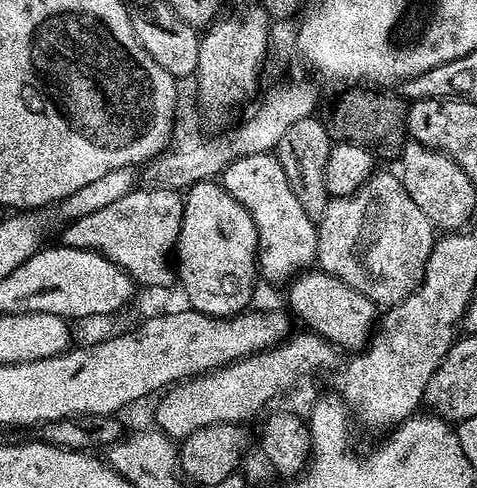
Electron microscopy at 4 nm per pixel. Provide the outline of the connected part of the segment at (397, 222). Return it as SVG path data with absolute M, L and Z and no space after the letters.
M375 171L352 194L335 196L326 203L322 215L316 220L318 252L316 264L329 276L340 278L357 292L362 292L378 306L393 306L411 296L422 283L429 255L436 241L436 229L431 220L412 202L402 179L393 171Z

